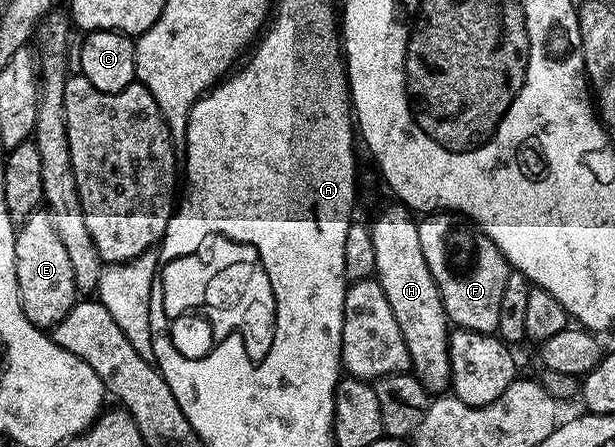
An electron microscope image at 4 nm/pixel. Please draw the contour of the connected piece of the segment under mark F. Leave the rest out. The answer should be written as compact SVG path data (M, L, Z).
M429 213L422 219L425 220L417 223L419 245L423 245L423 258L427 260L427 269L431 269L431 277L435 277L435 285L450 324L457 329L471 329L484 335L494 334L499 325L499 304L511 270L509 262L503 253L499 253L495 241L488 239L480 227L456 213Z

